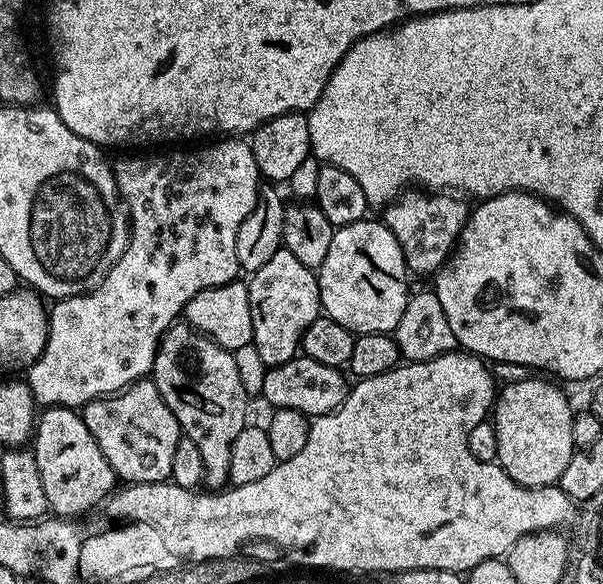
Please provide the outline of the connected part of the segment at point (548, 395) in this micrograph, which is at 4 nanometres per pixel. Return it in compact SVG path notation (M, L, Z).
M529 377L516 383L504 383L499 388L494 404L494 424L497 431L495 462L499 463L500 468L518 485L550 487L559 484L574 453L574 408L568 404L571 403L569 396L565 395L555 382L544 377L536 378L540 379Z

